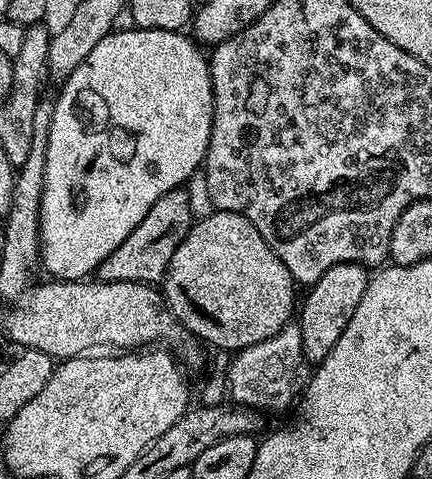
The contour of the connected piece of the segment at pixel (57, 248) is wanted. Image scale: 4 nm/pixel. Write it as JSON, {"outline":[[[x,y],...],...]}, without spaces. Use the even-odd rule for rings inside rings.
{"outline":[[[128,26],[125,32],[120,31],[109,32],[106,38],[102,38],[102,42],[98,42],[98,46],[94,46],[94,50],[90,50],[90,54],[86,54],[83,62],[68,75],[67,80],[63,81],[61,88],[64,89],[61,90],[60,97],[55,97],[54,100],[46,149],[45,184],[42,186],[40,264],[44,272],[49,272],[49,277],[57,280],[84,280],[91,277],[99,269],[102,261],[110,258],[110,254],[114,254],[114,250],[118,250],[118,246],[122,246],[122,242],[130,238],[130,230],[134,230],[134,226],[138,226],[138,222],[142,222],[142,218],[150,214],[150,206],[154,206],[154,202],[158,202],[162,194],[185,187],[188,179],[195,172],[201,171],[210,146],[210,130],[214,118],[214,90],[208,69],[209,57],[205,49],[183,31],[171,32],[135,26]]]}

